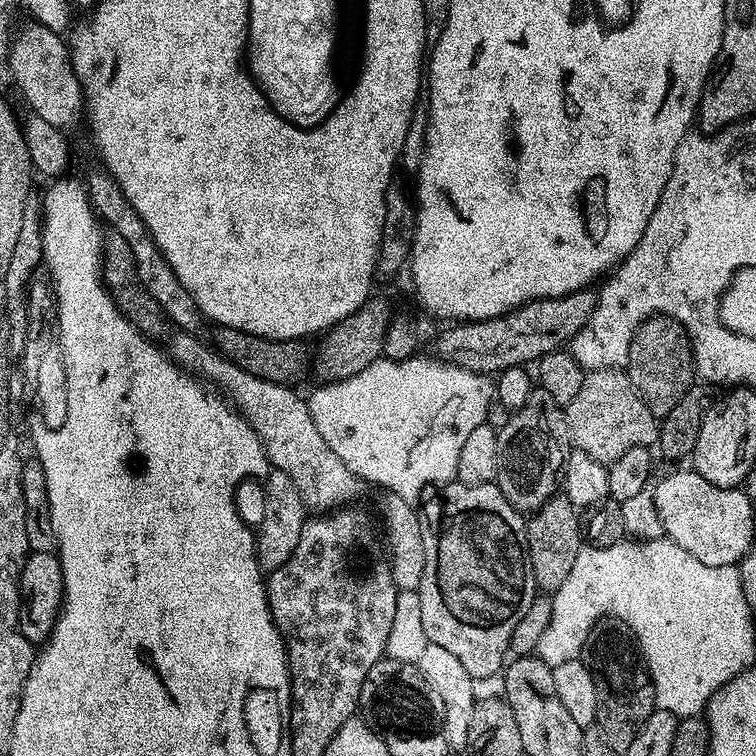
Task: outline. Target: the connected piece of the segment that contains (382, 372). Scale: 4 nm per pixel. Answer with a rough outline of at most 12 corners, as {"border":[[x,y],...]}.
{"border":[[431,355],[306,396],[359,480],[456,480],[494,384]]}

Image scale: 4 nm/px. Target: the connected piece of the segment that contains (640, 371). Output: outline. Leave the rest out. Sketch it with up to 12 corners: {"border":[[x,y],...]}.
{"border":[[650,318],[630,342],[628,377],[657,418],[697,379],[688,331]]}

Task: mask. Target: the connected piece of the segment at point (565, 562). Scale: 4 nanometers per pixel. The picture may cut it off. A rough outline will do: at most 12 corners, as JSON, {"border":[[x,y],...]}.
{"border":[[551,496],[526,524],[536,586],[555,594],[582,547],[581,513]]}

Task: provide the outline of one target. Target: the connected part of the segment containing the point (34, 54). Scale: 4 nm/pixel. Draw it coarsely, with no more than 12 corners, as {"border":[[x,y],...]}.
{"border":[[13,35],[12,80],[39,123],[81,123],[84,88],[65,37]]}

